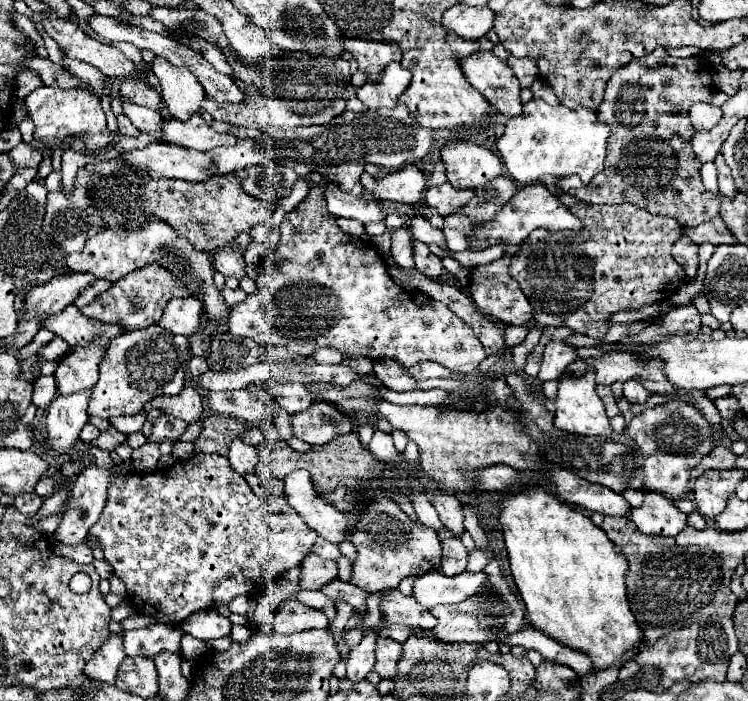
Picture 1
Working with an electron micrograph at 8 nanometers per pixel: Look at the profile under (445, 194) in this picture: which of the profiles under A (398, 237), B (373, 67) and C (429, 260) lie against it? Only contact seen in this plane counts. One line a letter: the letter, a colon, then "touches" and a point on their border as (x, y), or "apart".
A: apart
B: apart
C: apart

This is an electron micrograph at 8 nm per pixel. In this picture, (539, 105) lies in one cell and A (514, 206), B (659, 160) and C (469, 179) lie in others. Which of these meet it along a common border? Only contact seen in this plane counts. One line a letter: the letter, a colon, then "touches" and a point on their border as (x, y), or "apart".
A: touches (529, 184)
B: touches (606, 145)
C: touches (502, 163)

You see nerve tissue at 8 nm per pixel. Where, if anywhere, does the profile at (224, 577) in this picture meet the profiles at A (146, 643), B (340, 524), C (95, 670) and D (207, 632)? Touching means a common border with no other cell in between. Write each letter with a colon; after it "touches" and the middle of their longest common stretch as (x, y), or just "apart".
A: touches (167, 623)
B: touches (300, 515)
C: apart
D: touches (195, 611)

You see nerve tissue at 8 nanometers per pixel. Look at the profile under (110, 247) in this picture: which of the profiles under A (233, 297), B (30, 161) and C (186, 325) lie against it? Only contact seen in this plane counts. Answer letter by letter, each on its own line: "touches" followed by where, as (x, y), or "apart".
A: touches (223, 299)
B: apart
C: touches (199, 301)

